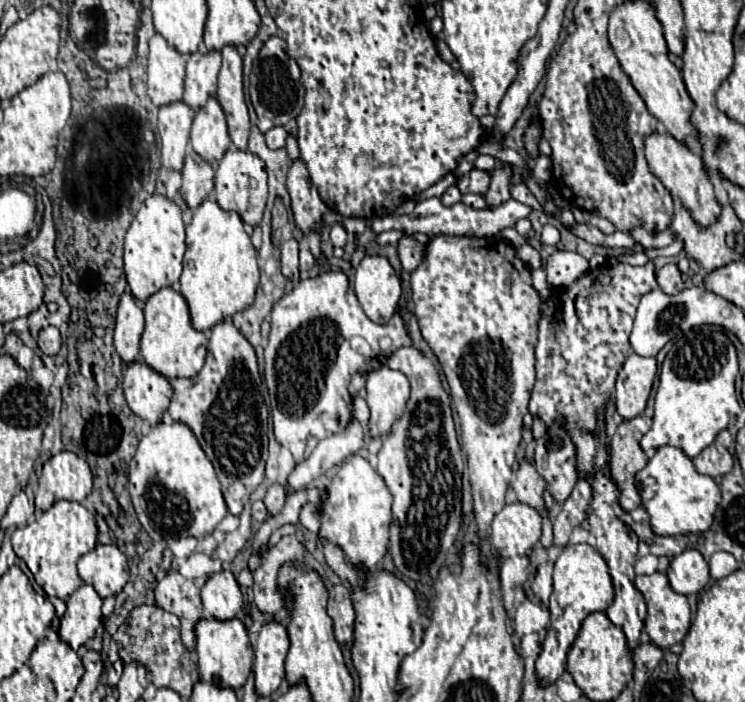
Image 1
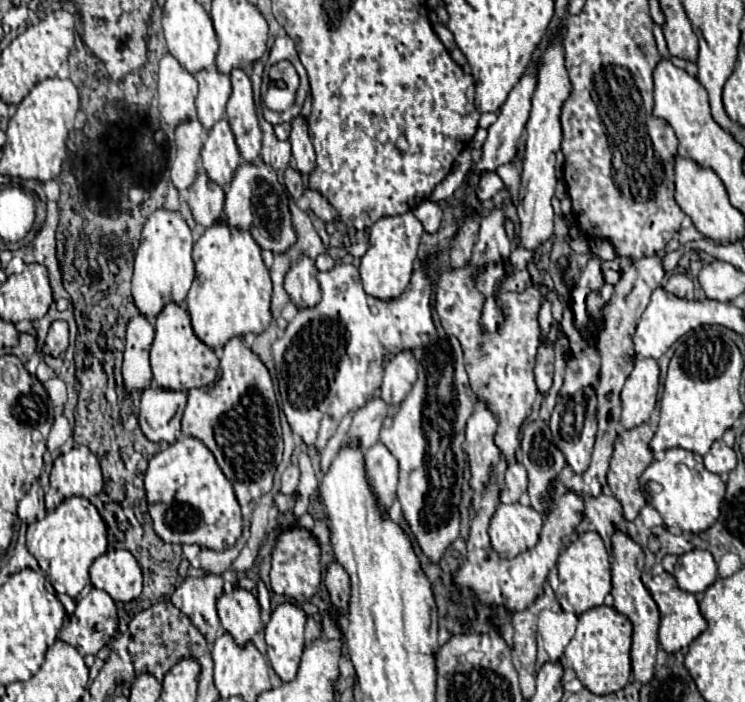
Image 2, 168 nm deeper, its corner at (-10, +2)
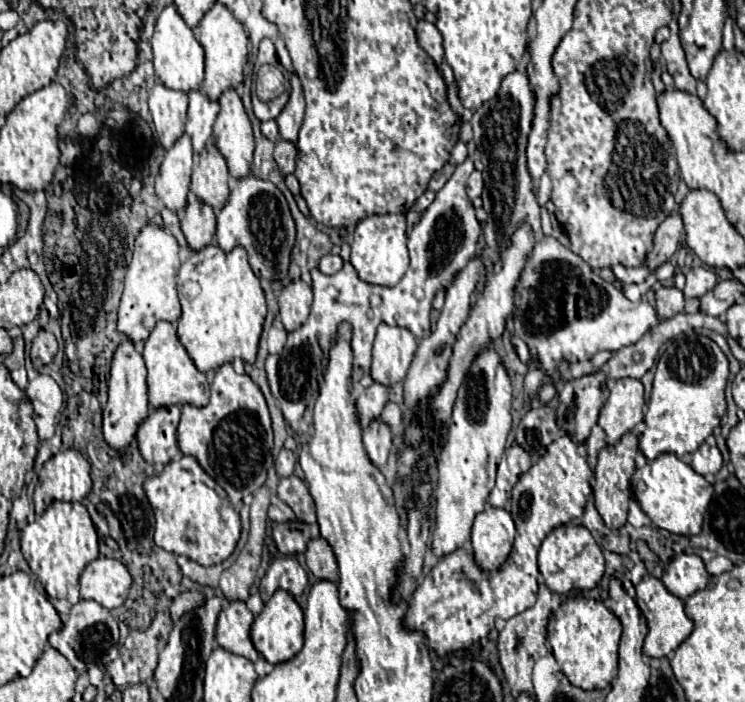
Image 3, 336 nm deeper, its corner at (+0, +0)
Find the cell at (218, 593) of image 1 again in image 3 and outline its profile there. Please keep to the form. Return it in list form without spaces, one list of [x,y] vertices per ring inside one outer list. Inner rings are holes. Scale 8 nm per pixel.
[[[240,600],[230,602],[230,606],[222,610],[218,616],[218,628],[216,628],[218,646],[222,646],[232,654],[238,654],[256,662],[260,654],[256,652],[250,640],[252,622],[254,622],[254,614],[246,608],[244,602]]]

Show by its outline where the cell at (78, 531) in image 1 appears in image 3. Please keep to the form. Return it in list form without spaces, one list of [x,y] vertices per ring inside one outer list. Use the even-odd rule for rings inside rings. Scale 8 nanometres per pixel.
[[[54,502],[46,512],[20,532],[22,554],[30,570],[44,586],[52,586],[58,598],[66,598],[68,586],[76,586],[82,570],[98,558],[98,536],[88,510],[80,502]]]

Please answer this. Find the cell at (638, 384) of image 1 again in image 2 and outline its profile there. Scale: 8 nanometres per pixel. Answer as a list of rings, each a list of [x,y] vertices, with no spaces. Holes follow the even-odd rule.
[[[638,356],[634,360],[634,370],[628,376],[622,390],[622,418],[620,424],[630,430],[648,422],[658,394],[660,366],[652,358]]]

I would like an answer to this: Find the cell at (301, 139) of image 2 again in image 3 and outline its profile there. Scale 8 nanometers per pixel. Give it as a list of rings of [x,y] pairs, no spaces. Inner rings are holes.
[[[290,74],[290,86],[292,86],[292,90],[290,90],[288,104],[284,106],[284,110],[280,112],[276,122],[280,128],[280,138],[296,142],[298,130],[304,120],[304,96],[302,96],[300,78],[296,74]]]

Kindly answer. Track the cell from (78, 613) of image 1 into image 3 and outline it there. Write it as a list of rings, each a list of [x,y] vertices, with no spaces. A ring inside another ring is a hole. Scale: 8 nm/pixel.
[[[80,600],[72,606],[64,628],[56,634],[50,634],[50,646],[54,646],[76,668],[76,672],[84,672],[88,664],[106,666],[108,662],[112,662],[118,638],[118,624],[112,618],[112,614],[94,600]]]

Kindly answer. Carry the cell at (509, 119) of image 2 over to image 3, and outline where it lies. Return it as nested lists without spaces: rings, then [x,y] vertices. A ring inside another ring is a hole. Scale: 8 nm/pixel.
[[[466,160],[466,162],[464,162],[464,164],[460,164],[460,166],[456,166],[456,170],[454,170],[454,174],[452,174],[452,178],[450,178],[450,180],[448,180],[448,182],[446,182],[446,184],[444,184],[444,188],[442,188],[442,190],[438,190],[438,192],[436,192],[436,198],[434,198],[434,202],[432,202],[432,204],[430,204],[430,206],[428,206],[428,208],[426,208],[426,210],[424,210],[424,214],[422,214],[422,218],[420,218],[420,220],[418,220],[418,222],[416,222],[416,224],[414,224],[414,226],[412,226],[412,230],[410,230],[410,234],[408,234],[408,250],[410,250],[410,266],[408,266],[408,270],[406,270],[406,274],[404,274],[404,278],[402,278],[402,280],[400,280],[400,282],[398,282],[398,284],[396,284],[396,286],[372,286],[372,284],[368,284],[368,282],[364,282],[364,280],[360,280],[360,278],[358,278],[358,274],[356,274],[356,270],[354,270],[354,266],[352,266],[352,264],[350,264],[350,262],[346,262],[346,264],[344,264],[344,268],[342,268],[342,270],[340,270],[340,272],[336,272],[336,274],[332,274],[332,276],[326,276],[326,274],[322,274],[322,272],[320,272],[320,270],[318,270],[318,268],[314,268],[314,270],[312,270],[312,280],[314,280],[314,288],[312,288],[312,290],[314,290],[314,304],[312,304],[312,312],[310,312],[310,318],[308,318],[308,322],[306,322],[306,324],[304,324],[304,326],[302,326],[302,328],[298,328],[298,330],[294,330],[294,332],[290,332],[290,334],[288,334],[288,342],[286,342],[286,346],[284,346],[284,352],[282,352],[282,354],[280,354],[280,356],[268,356],[268,358],[266,358],[266,374],[268,374],[268,384],[270,384],[270,390],[272,390],[272,394],[274,394],[274,398],[276,398],[276,400],[278,400],[278,406],[280,406],[280,408],[282,408],[282,412],[284,412],[284,418],[286,418],[286,422],[288,422],[288,424],[290,424],[290,428],[292,428],[292,430],[294,430],[294,432],[296,432],[296,434],[298,434],[298,435],[301,435],[301,434],[303,434],[303,433],[305,433],[305,432],[307,432],[307,431],[309,431],[309,430],[310,430],[310,429],[311,429],[311,428],[312,428],[312,425],[313,425],[313,414],[312,414],[312,424],[310,424],[310,426],[308,426],[308,430],[304,430],[304,426],[302,426],[302,420],[306,420],[306,406],[308,406],[308,404],[310,404],[310,402],[312,402],[312,400],[314,400],[314,398],[316,398],[316,394],[318,394],[318,378],[320,378],[320,376],[322,376],[322,372],[324,372],[324,360],[326,360],[326,350],[328,350],[328,348],[330,348],[330,344],[332,344],[332,338],[334,338],[334,334],[336,334],[336,328],[338,328],[338,324],[340,324],[340,322],[342,322],[342,320],[348,320],[348,322],[350,322],[350,324],[352,324],[352,326],[354,326],[354,334],[352,334],[352,350],[354,350],[354,372],[352,372],[352,380],[354,380],[354,382],[358,382],[358,380],[360,380],[360,378],[362,378],[362,376],[364,376],[364,374],[368,374],[368,372],[370,372],[370,358],[372,358],[372,342],[374,342],[374,334],[376,334],[376,328],[378,328],[378,324],[380,324],[380,322],[386,322],[386,324],[392,324],[392,326],[404,326],[404,328],[408,328],[408,330],[410,330],[410,332],[412,332],[412,334],[414,334],[414,336],[416,336],[416,338],[426,338],[426,336],[429,336],[429,335],[430,335],[430,334],[431,334],[431,328],[430,328],[430,327],[431,327],[431,325],[430,325],[430,310],[432,310],[432,300],[434,300],[434,296],[436,296],[436,292],[438,292],[438,290],[446,290],[446,288],[448,288],[448,286],[450,286],[450,284],[452,284],[452,280],[454,280],[454,276],[456,276],[456,274],[458,274],[458,272],[460,272],[460,270],[462,270],[462,268],[464,268],[464,266],[466,266],[466,264],[468,264],[468,262],[470,262],[470,260],[472,260],[472,258],[474,258],[474,256],[476,256],[476,242],[478,242],[478,236],[480,236],[480,234],[482,234],[482,228],[480,228],[480,222],[478,222],[478,220],[476,220],[476,216],[474,216],[474,206],[472,206],[472,202],[470,202],[470,198],[468,198],[468,196],[466,196],[466,180],[468,180],[468,176],[470,176],[470,174],[472,174],[472,170],[474,170],[474,164],[472,164],[472,160]]]

